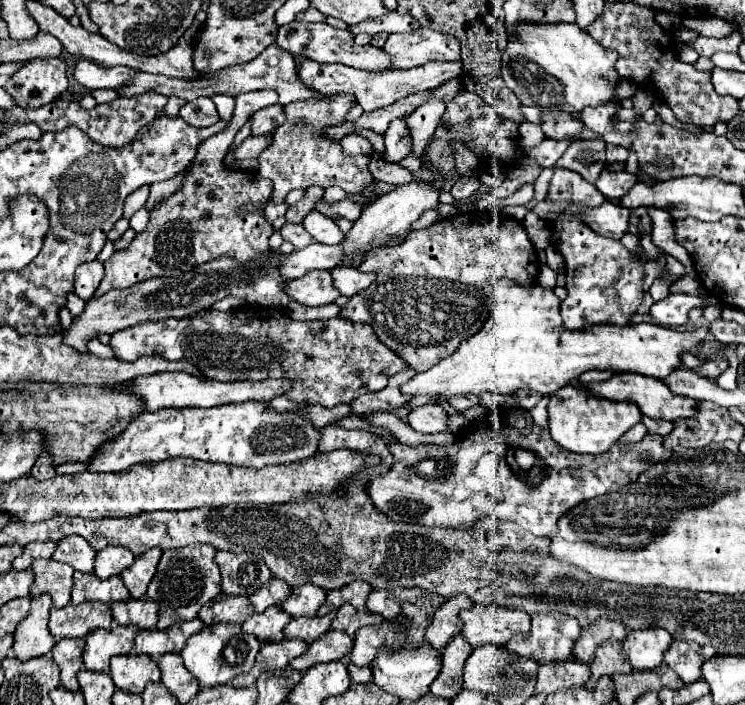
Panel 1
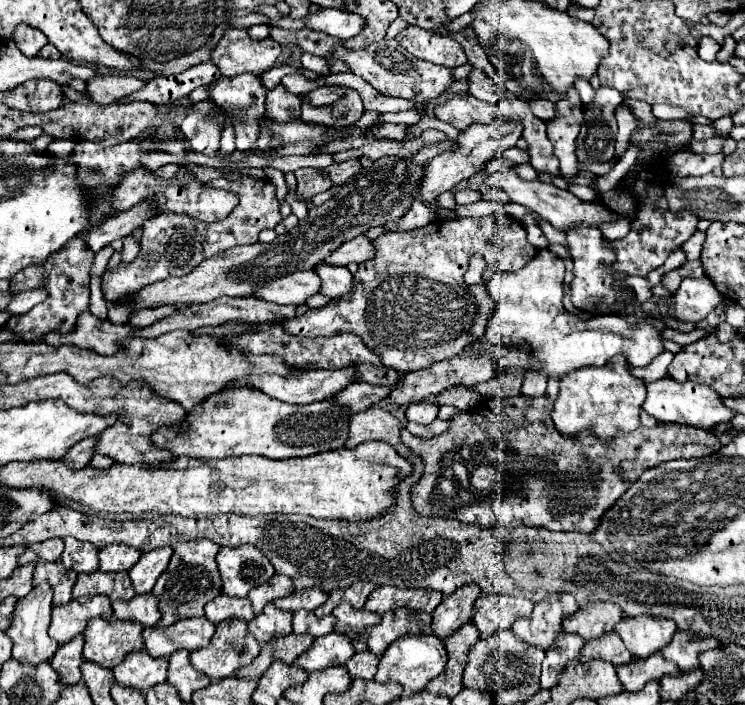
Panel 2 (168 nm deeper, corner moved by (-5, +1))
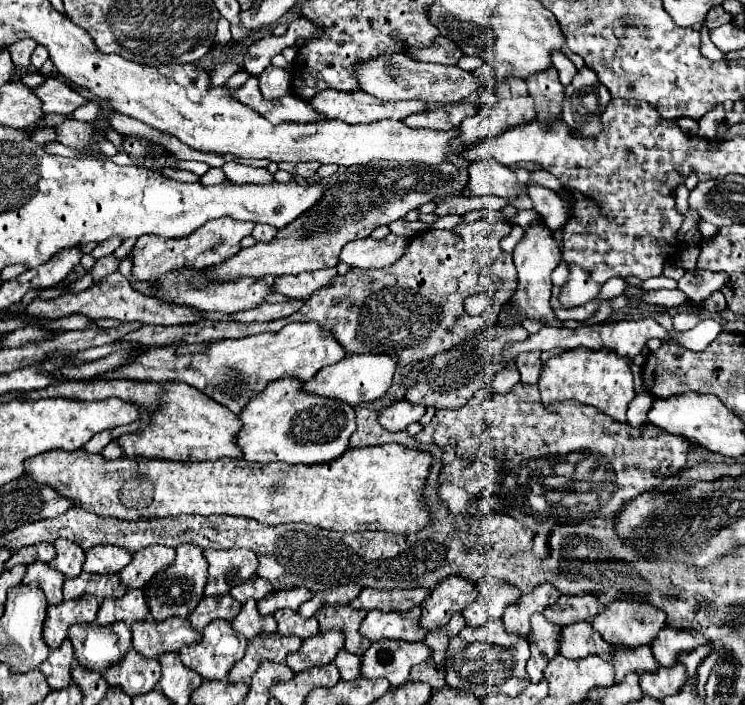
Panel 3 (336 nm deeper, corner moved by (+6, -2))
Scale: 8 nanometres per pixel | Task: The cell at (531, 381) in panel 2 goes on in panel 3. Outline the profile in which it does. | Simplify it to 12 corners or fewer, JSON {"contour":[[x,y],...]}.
{"contour":[[541,353],[515,359],[521,381],[535,385],[541,373]]}

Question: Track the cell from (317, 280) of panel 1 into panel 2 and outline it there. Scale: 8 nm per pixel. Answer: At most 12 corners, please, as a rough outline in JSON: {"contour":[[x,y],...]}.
{"contour":[[298,270],[264,284],[256,296],[300,306],[320,292],[316,270]]}

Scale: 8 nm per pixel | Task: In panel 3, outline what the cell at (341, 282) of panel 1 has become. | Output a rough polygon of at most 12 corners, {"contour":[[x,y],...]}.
{"contour":[[337,269],[283,275],[273,291],[291,299],[309,299],[327,285]]}

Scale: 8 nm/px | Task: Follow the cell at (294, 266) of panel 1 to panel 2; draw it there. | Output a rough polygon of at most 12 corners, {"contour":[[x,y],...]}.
{"contour":[[356,236],[322,264],[348,266],[374,256],[372,240]]}

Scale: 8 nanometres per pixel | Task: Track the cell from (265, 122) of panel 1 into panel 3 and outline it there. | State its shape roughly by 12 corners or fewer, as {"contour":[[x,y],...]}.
{"contour":[[269,65],[259,75],[265,99],[289,93],[291,73]]}

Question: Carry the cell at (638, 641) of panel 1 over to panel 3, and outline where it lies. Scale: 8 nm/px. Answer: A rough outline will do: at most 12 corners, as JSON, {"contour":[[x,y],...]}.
{"contour":[[613,601],[593,619],[613,647],[649,645],[665,613]]}

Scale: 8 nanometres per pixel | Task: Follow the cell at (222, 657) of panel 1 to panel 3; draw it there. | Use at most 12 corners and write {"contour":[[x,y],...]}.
{"contour":[[217,619],[181,661],[203,679],[225,681],[247,639]]}

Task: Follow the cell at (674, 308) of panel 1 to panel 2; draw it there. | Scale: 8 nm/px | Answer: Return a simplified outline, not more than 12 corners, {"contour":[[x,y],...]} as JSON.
{"contour":[[684,278],[672,296],[680,322],[704,320],[722,300],[710,278]]}

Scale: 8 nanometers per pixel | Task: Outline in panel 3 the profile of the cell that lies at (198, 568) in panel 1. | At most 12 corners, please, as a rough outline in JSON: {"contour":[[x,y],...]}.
{"contour":[[195,545],[145,587],[153,619],[189,617],[203,599],[207,561]]}

